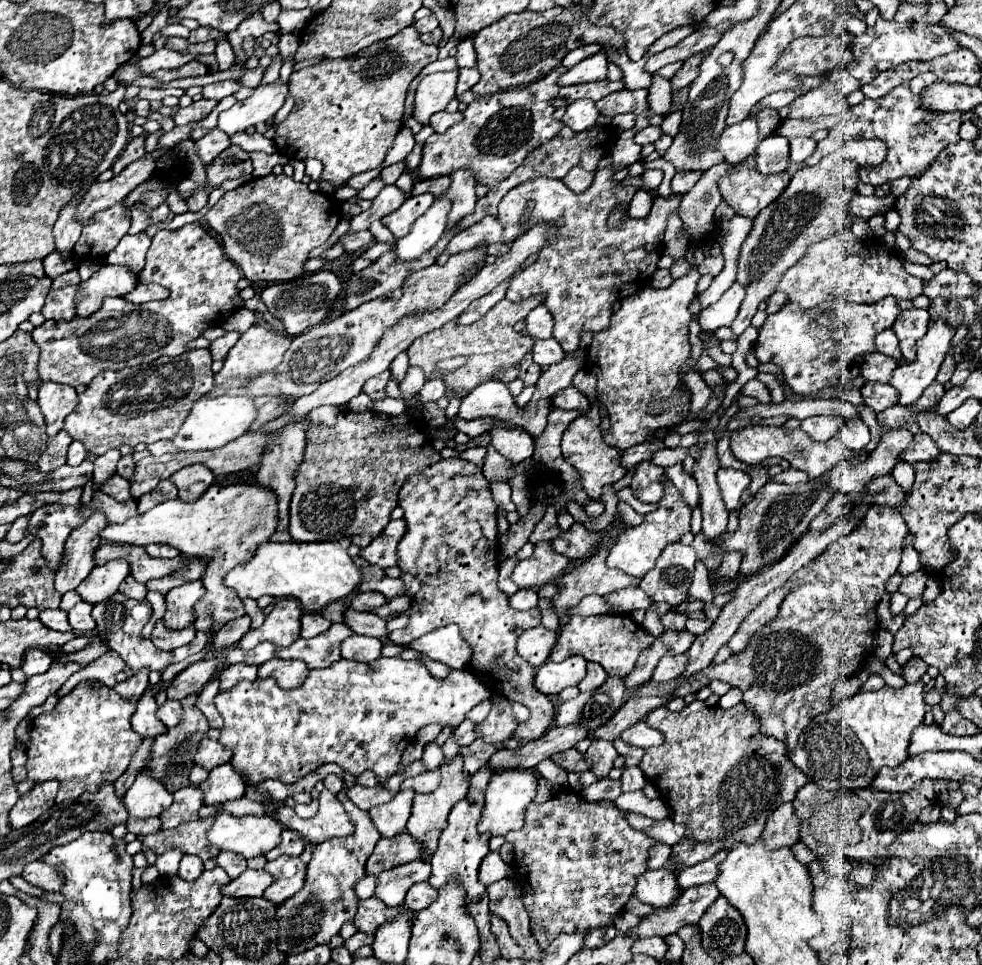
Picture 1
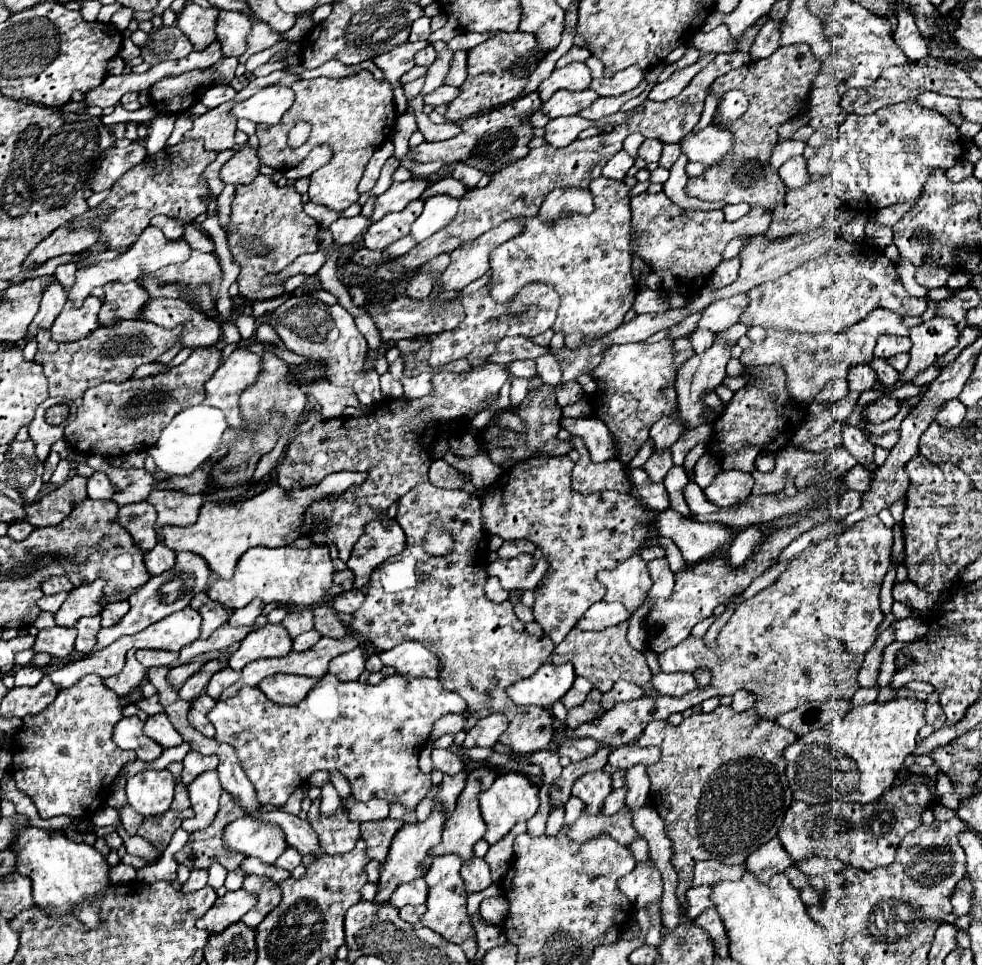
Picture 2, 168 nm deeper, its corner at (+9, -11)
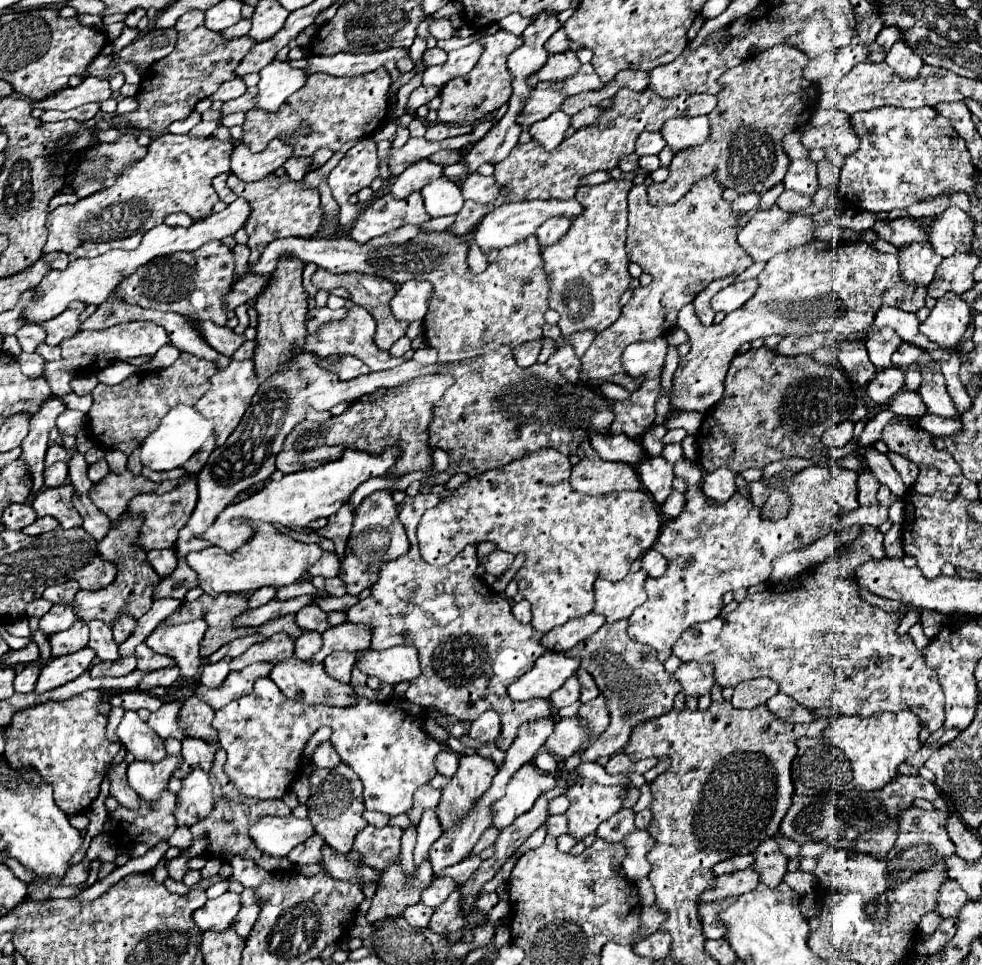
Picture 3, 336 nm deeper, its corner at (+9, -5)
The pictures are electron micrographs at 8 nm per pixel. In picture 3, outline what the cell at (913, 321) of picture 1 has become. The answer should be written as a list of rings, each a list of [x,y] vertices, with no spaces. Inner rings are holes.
[[[882,329],[882,331],[866,337],[866,349],[868,349],[870,361],[878,369],[890,367],[890,357],[892,357],[894,349],[898,349],[898,345],[902,345],[902,339],[892,329]]]

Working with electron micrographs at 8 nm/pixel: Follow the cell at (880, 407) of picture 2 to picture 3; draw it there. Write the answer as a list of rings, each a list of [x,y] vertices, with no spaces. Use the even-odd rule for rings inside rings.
[[[902,389],[902,393],[898,393],[898,397],[894,397],[894,401],[890,401],[888,411],[896,413],[896,415],[906,415],[906,417],[914,417],[914,415],[922,417],[926,413],[926,405],[918,397],[918,393]]]

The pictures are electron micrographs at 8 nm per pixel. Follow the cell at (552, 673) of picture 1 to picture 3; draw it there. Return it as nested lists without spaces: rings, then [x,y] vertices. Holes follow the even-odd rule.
[[[546,651],[536,659],[534,667],[508,685],[508,695],[514,701],[524,699],[550,699],[550,695],[562,687],[562,683],[572,677],[580,667],[580,657],[566,657],[564,653]]]

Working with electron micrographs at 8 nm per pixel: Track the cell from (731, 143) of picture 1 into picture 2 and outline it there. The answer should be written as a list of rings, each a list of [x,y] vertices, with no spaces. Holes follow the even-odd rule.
[[[708,125],[702,131],[690,131],[686,137],[682,137],[680,147],[688,161],[698,161],[710,167],[718,163],[726,151],[730,151],[732,135],[724,129],[718,129],[716,125]]]

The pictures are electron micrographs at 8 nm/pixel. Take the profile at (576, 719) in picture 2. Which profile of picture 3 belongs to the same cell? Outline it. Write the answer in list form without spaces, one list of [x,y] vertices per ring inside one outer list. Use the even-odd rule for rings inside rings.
[[[578,669],[578,677],[580,677],[580,683],[582,683],[582,697],[580,697],[580,703],[586,703],[594,697],[600,695],[598,691],[598,685],[594,683],[594,679],[584,671],[584,669]]]

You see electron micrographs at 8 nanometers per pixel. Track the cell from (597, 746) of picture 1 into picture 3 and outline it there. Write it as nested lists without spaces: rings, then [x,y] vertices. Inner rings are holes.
[[[580,777],[568,789],[566,797],[570,799],[570,807],[566,811],[570,835],[582,839],[590,833],[596,833],[598,825],[610,819],[614,813],[622,809],[624,787],[622,785],[600,785],[592,779]]]

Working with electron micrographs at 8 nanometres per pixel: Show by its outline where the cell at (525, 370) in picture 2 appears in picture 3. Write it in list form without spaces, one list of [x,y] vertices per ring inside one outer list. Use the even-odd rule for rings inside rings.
[[[530,341],[530,343],[518,345],[518,347],[514,347],[514,359],[520,367],[532,367],[536,363],[540,349],[542,349],[540,341]]]

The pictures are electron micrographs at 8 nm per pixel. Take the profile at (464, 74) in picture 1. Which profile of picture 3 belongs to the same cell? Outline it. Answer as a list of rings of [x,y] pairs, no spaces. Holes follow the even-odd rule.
[[[420,85],[418,89],[412,91],[410,101],[408,101],[408,107],[410,107],[410,109],[418,109],[420,105],[430,103],[430,101],[440,93],[440,89],[442,89],[442,87],[424,87],[424,85]]]

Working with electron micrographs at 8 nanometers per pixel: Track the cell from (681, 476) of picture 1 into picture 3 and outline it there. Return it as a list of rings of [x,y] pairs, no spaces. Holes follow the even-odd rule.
[[[656,425],[642,435],[642,445],[644,445],[644,449],[650,457],[660,457],[662,455],[662,449],[664,449],[662,437],[664,435],[666,435],[666,429],[662,425]]]

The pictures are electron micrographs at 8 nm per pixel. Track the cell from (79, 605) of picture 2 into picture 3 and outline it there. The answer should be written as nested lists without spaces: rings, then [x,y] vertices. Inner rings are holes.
[[[52,605],[52,609],[40,619],[40,629],[46,635],[52,635],[56,631],[70,629],[76,621],[80,621],[80,617],[74,613],[74,605]]]

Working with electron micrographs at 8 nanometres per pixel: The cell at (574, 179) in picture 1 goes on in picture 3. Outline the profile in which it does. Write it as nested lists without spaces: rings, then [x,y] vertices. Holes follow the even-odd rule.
[[[552,217],[552,219],[544,221],[538,227],[538,231],[536,231],[538,243],[540,245],[550,245],[550,243],[558,241],[566,233],[566,229],[570,227],[570,223],[572,223],[572,219],[568,219],[568,217]]]

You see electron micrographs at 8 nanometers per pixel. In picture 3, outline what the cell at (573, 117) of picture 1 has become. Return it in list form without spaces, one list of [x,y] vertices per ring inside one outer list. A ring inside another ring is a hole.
[[[554,111],[550,117],[546,117],[544,121],[538,121],[530,127],[530,135],[532,139],[536,139],[538,143],[542,143],[544,149],[554,149],[564,141],[564,133],[566,129],[572,125],[570,123],[572,117],[562,113],[562,111]]]

